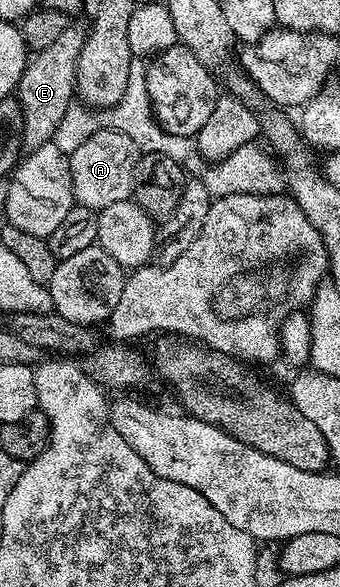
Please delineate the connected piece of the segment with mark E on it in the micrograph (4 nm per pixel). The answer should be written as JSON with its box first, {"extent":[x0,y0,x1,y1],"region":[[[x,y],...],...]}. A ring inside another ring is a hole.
{"extent":[18,25,85,150],"region":[[[68,25],[64,32],[60,33],[59,39],[54,44],[48,45],[44,50],[37,52],[33,59],[26,65],[19,83],[18,100],[22,107],[23,146],[27,150],[34,150],[53,140],[60,121],[72,106],[76,95],[77,79],[75,69],[78,67],[79,55],[85,43],[85,30],[74,25]]]}

